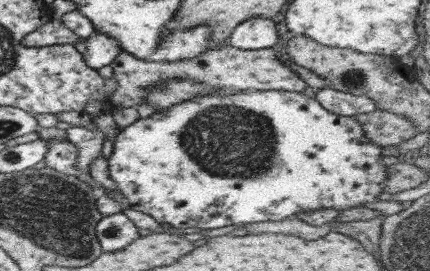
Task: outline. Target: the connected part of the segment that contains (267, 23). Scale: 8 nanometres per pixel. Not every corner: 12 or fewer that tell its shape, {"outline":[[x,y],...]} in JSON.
{"outline":[[251,17],[229,34],[243,51],[272,48],[275,23]]}

